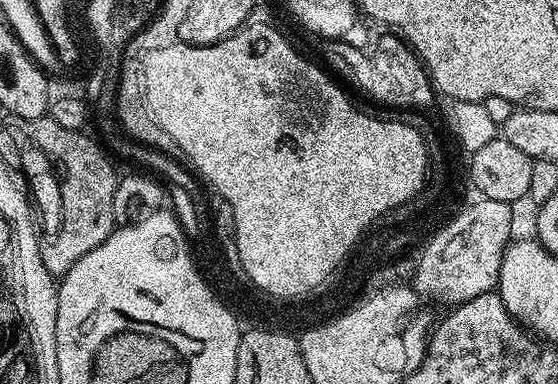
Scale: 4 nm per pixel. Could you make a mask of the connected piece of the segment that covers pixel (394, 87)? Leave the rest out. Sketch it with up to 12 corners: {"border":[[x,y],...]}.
{"border":[[392,33],[365,59],[348,51],[355,86],[388,107],[430,106],[420,58]]}

